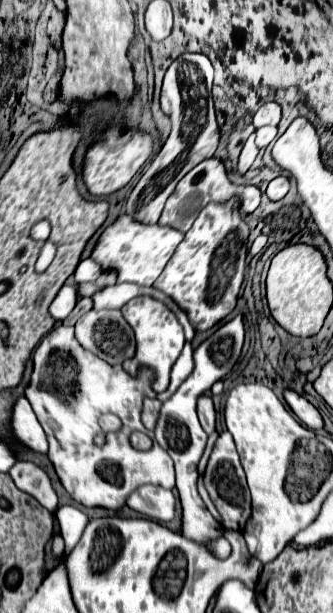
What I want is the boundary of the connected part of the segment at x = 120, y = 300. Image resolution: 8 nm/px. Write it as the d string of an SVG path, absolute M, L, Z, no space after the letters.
M115 283L115 285L109 285L109 287L99 287L91 295L91 301L93 301L93 309L121 309L127 301L131 301L131 299L135 299L139 295L153 295L155 299L161 299L177 315L187 315L163 291L159 291L155 287L139 287L135 283Z

